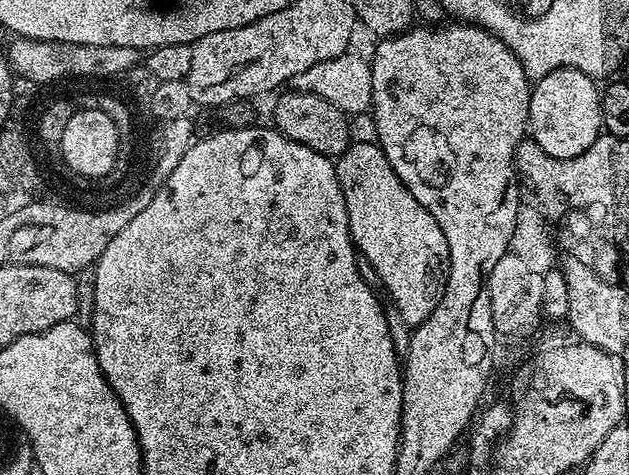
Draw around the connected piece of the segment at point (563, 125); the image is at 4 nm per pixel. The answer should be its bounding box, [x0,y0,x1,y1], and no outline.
[528,70,604,158]

